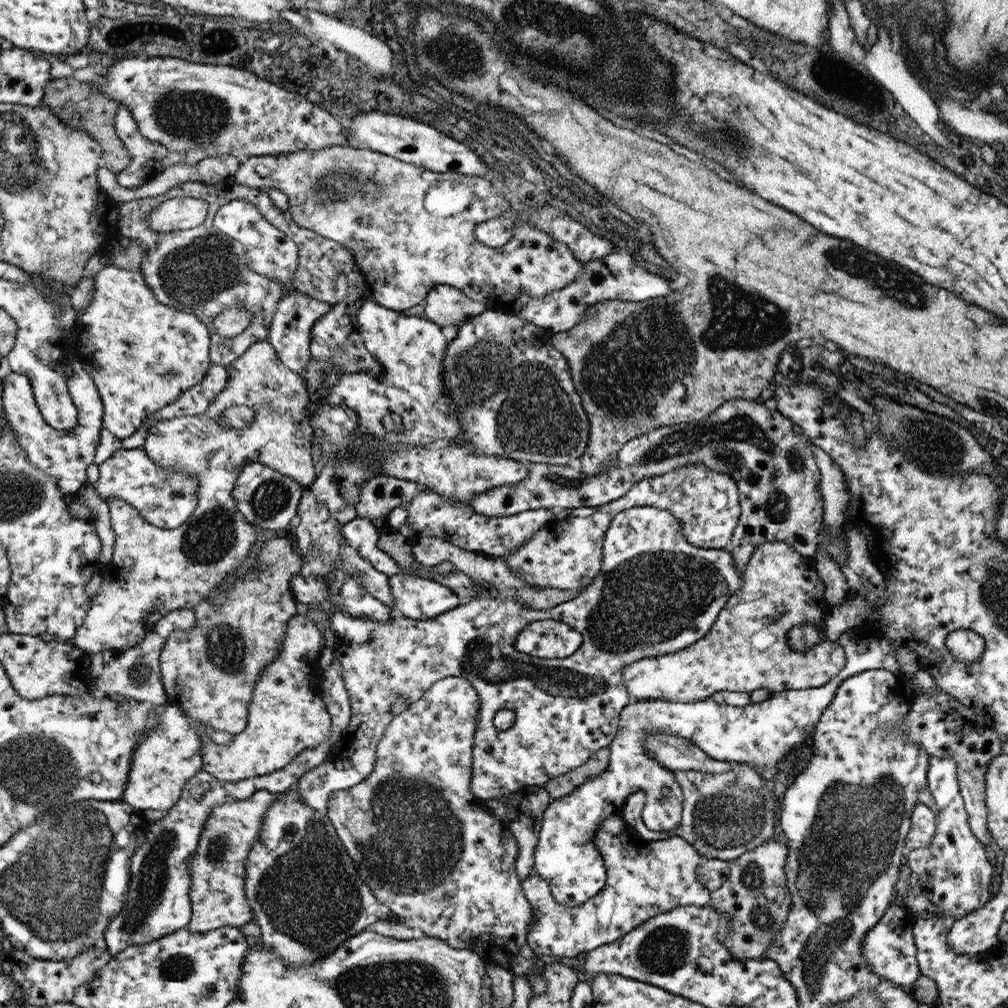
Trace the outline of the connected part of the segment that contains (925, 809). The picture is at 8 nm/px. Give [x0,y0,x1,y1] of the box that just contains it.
[905,802,936,852]

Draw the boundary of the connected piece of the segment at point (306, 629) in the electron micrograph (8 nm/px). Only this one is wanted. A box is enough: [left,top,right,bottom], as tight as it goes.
[202,612,331,782]

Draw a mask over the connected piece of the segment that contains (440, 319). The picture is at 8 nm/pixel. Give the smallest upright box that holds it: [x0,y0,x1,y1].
[425,285,486,328]

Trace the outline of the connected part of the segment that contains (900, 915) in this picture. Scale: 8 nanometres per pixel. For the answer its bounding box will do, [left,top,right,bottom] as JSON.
[862,904,922,989]

